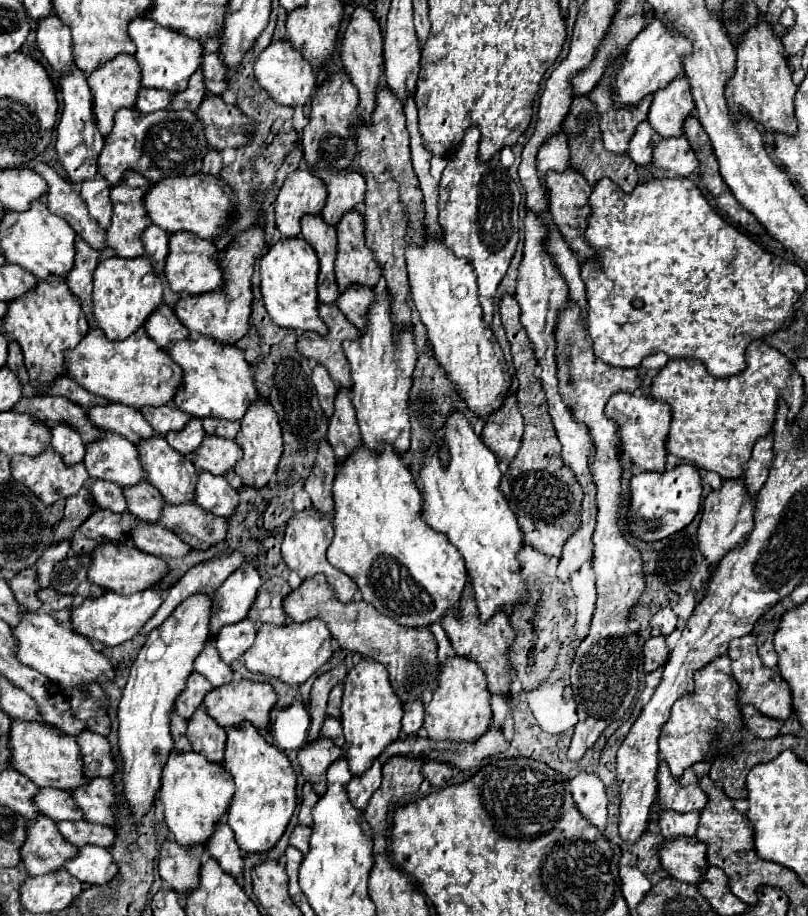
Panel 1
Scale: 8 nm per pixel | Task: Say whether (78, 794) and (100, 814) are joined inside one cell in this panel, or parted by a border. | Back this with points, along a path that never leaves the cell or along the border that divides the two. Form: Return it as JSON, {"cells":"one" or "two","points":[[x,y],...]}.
{"cells":"one","points":[[101,808]]}

